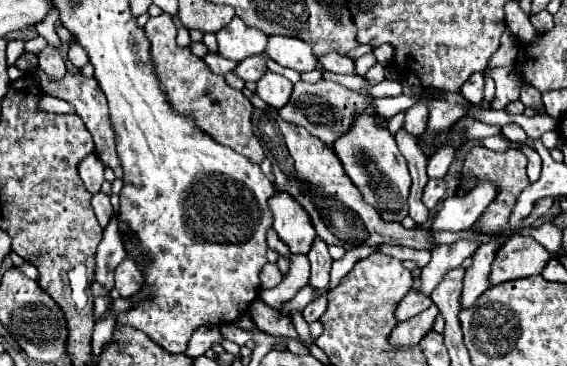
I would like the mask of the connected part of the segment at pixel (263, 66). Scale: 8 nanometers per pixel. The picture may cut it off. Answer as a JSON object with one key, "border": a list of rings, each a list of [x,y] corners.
{"border":[[[263,53],[243,59],[243,61],[237,65],[237,69],[235,69],[235,73],[237,73],[243,81],[259,81],[265,71],[267,71],[267,57],[265,57]]]}

